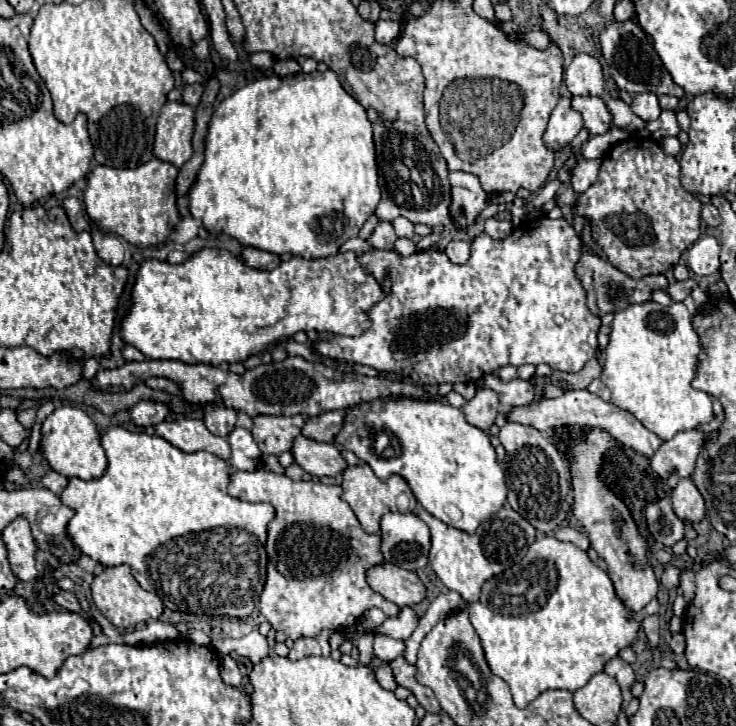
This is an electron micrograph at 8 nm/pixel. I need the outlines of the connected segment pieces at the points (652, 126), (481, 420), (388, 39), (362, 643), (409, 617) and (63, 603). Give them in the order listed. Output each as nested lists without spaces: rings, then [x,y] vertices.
[[[662,111],[656,121],[650,121],[646,125],[644,131],[648,137],[652,137],[656,141],[660,141],[662,137],[668,137],[668,135],[678,135],[680,127],[676,121],[676,111]]]
[[[478,385],[476,395],[462,407],[466,421],[480,427],[482,431],[488,431],[488,427],[494,423],[498,415],[498,397],[496,391]]]
[[[378,21],[376,23],[376,41],[378,43],[394,43],[400,37],[402,31],[402,21]]]
[[[368,631],[364,633],[357,641],[356,646],[360,652],[358,663],[369,663],[373,655],[374,635]]]
[[[404,607],[404,609],[400,609],[400,615],[388,617],[380,627],[374,629],[374,633],[386,633],[394,639],[406,641],[414,633],[416,625],[418,625],[416,611],[412,607]]]
[[[58,591],[58,593],[54,593],[54,595],[52,595],[52,601],[54,601],[54,603],[58,603],[60,607],[68,609],[68,611],[82,613],[82,611],[80,611],[80,605],[78,605],[76,595],[74,595],[74,593],[70,593],[70,591]]]

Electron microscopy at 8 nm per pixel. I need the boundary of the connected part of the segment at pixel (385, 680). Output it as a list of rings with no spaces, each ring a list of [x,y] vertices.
[[[390,665],[380,667],[380,669],[376,671],[376,679],[378,679],[378,683],[380,683],[384,689],[394,691],[394,689],[398,687],[398,683],[396,683],[396,679],[394,679],[394,673],[392,673],[392,667],[390,667]]]

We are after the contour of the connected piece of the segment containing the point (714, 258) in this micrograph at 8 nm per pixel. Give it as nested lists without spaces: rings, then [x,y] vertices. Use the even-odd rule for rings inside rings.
[[[704,235],[690,247],[690,251],[688,251],[688,267],[698,277],[714,275],[720,269],[718,255],[720,255],[720,243],[714,237]]]

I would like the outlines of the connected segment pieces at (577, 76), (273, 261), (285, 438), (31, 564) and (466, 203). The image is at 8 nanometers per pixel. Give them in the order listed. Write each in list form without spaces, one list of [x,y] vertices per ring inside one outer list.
[[[580,53],[564,71],[564,83],[572,95],[602,95],[604,75],[596,57]]]
[[[244,247],[242,251],[244,261],[254,267],[254,269],[274,269],[280,265],[280,257],[262,249],[254,249],[254,247]]]
[[[256,415],[252,435],[264,455],[280,455],[282,451],[290,451],[292,441],[300,435],[304,427],[304,417],[268,417]]]
[[[24,517],[14,519],[4,531],[2,539],[8,547],[8,561],[14,575],[20,581],[36,581],[40,571],[36,569],[36,543],[30,531],[30,523]]]
[[[452,171],[450,183],[452,183],[450,213],[452,213],[454,225],[456,227],[474,225],[482,209],[488,207],[488,195],[480,187],[478,177],[464,171]]]

